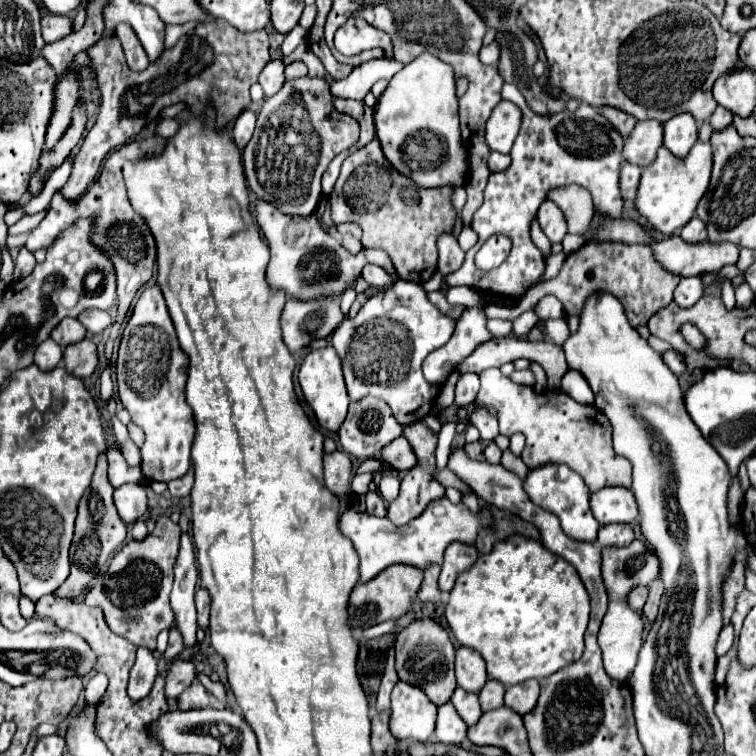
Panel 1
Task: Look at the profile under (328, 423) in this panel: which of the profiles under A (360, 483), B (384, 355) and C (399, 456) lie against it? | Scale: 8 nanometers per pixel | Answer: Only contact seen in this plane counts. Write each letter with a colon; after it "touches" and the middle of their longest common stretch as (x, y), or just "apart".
A: apart
B: touches (342, 371)
C: apart

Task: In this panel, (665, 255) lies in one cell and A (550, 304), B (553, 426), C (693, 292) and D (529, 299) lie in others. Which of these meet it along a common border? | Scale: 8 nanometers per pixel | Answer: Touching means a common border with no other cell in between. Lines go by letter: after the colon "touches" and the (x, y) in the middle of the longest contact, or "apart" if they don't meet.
A: apart
B: apart
C: touches (690, 276)
D: touches (660, 264)

